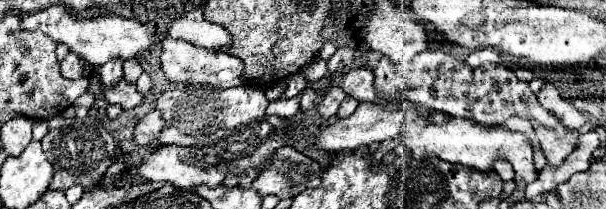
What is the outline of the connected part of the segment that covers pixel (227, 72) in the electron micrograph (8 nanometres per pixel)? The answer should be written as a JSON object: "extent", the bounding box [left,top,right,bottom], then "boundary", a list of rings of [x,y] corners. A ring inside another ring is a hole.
{"extent":[162,37,262,89],"boundary":[[[172,37],[162,39],[162,71],[170,81],[178,81],[178,83],[210,83],[218,89],[230,89],[230,87],[240,87],[240,85],[262,87],[258,83],[248,83],[248,79],[242,77],[244,63],[238,57],[220,53],[216,49],[204,49],[192,43],[176,41]]]}

